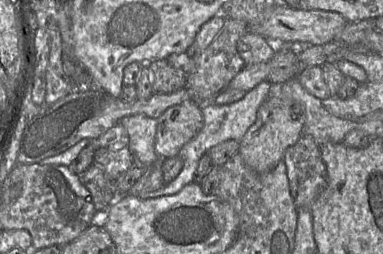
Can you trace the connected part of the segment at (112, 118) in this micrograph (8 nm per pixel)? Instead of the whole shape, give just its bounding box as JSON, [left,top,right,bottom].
[17,88,193,164]

